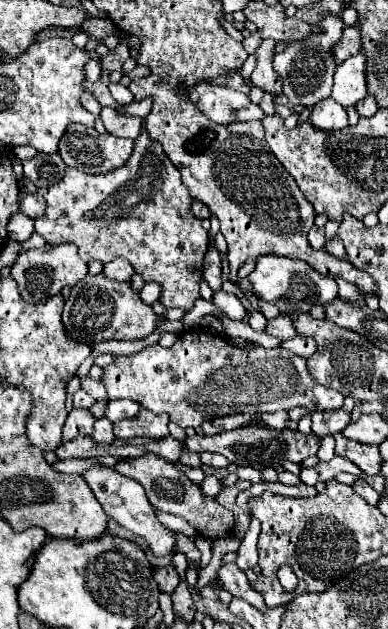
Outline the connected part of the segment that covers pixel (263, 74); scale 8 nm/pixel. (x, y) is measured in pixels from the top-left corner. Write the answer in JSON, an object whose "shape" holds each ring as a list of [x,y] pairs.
{"shape":[[[264,40],[256,54],[256,68],[252,72],[250,82],[260,88],[262,92],[268,92],[272,98],[284,96],[282,92],[282,78],[278,78],[278,72],[274,70],[272,58],[274,58],[274,40]]]}

